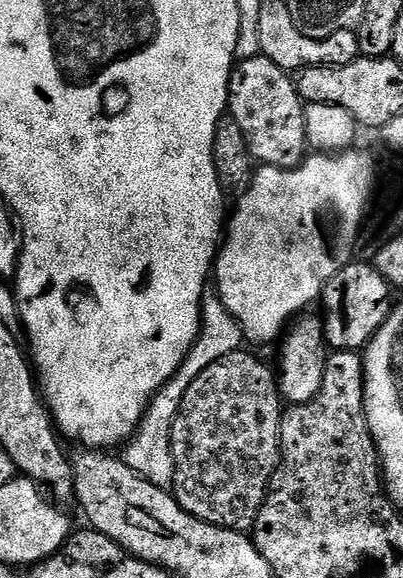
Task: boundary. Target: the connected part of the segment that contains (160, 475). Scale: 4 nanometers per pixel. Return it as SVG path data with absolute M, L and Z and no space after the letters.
M212 291L205 292L204 303L200 307L200 334L196 337L196 342L190 347L182 367L178 367L175 375L152 395L152 401L148 404L148 410L140 420L136 432L123 446L122 459L138 476L154 483L154 487L171 490L174 483L172 428L186 390L190 388L190 383L194 383L194 379L198 379L198 375L202 375L202 371L206 371L206 367L210 367L210 363L218 363L222 355L241 352L245 341L242 327L230 315L230 311L226 311L219 296Z

